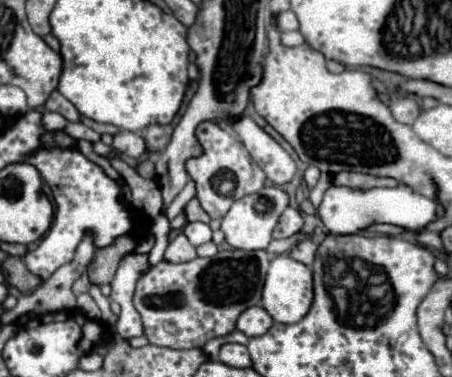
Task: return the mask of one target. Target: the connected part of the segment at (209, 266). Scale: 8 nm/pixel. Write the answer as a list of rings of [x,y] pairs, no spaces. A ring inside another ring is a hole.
[[[219,251],[211,259],[193,259],[187,263],[167,263],[161,261],[151,271],[147,271],[135,287],[133,305],[139,311],[149,343],[163,345],[171,349],[191,349],[203,347],[213,337],[223,337],[235,329],[237,317],[261,301],[261,289],[267,275],[271,255],[267,251]]]

